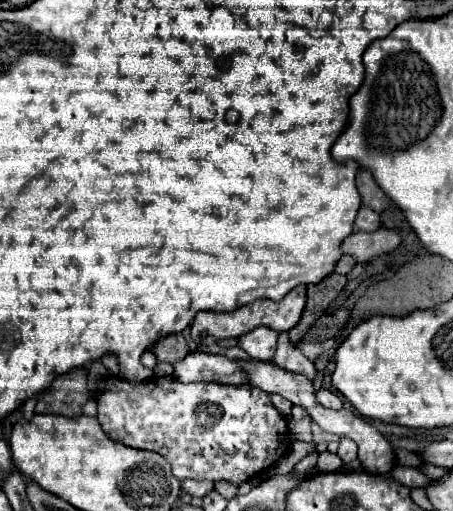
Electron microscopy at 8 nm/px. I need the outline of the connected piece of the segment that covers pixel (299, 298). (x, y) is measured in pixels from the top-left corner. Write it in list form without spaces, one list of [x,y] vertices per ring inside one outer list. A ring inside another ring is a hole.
[[[298,286],[292,292],[288,292],[286,298],[282,298],[280,302],[256,300],[256,302],[246,304],[234,312],[200,312],[194,318],[194,324],[190,326],[192,328],[192,340],[196,344],[210,346],[210,344],[216,344],[218,340],[224,340],[224,338],[240,338],[258,326],[268,326],[268,328],[274,328],[276,332],[292,330],[302,316],[304,304],[306,304],[306,286]]]

